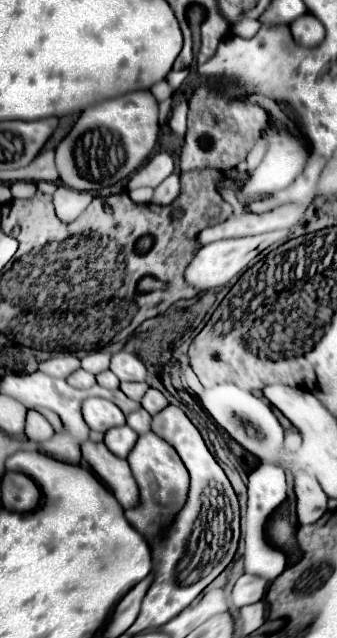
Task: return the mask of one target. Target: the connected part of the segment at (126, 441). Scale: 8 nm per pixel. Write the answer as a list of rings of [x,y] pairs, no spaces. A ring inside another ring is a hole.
[[[122,425],[122,427],[114,427],[114,429],[106,431],[104,443],[114,455],[124,459],[124,457],[128,457],[132,447],[136,445],[136,439],[138,439],[136,431],[132,431],[128,425]]]

